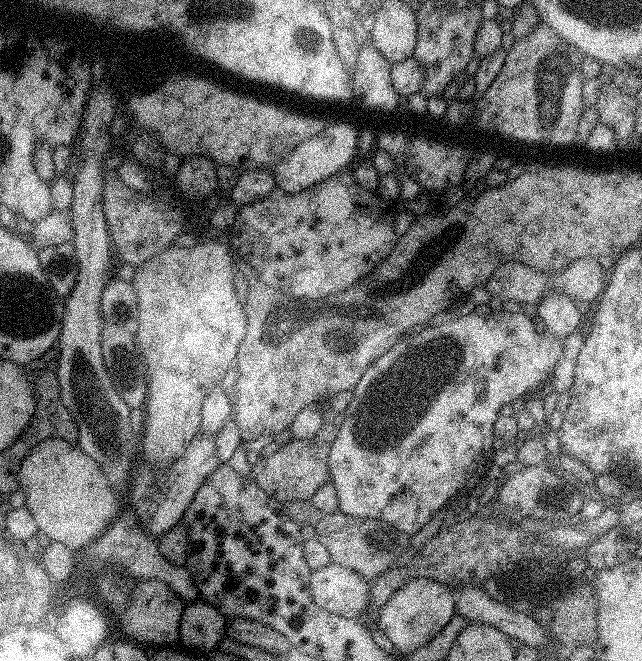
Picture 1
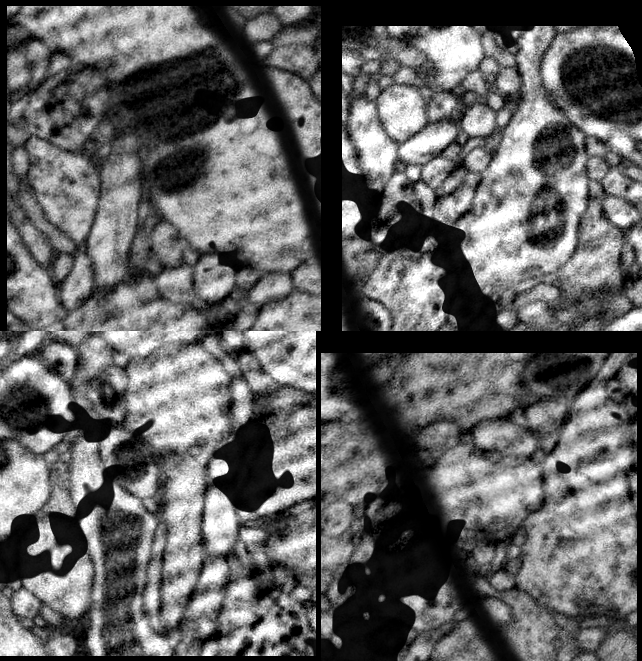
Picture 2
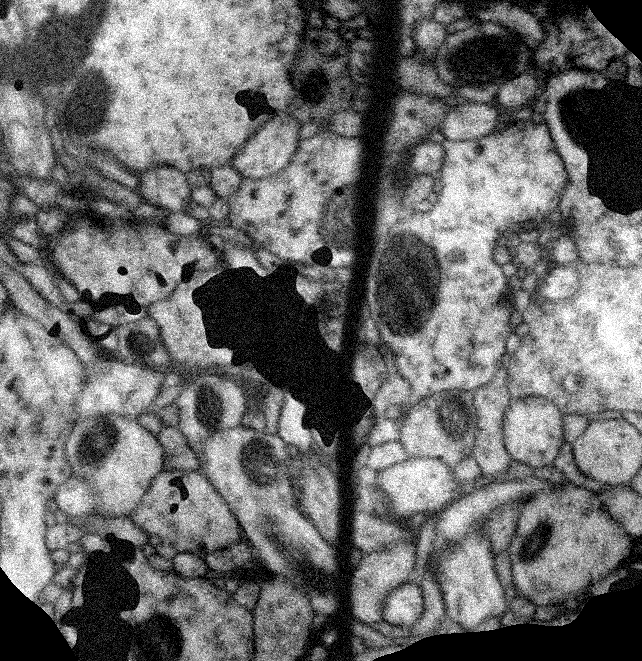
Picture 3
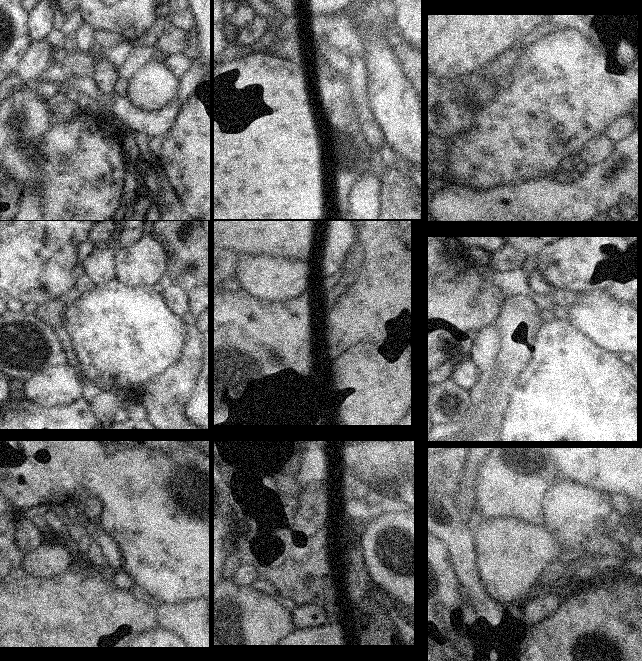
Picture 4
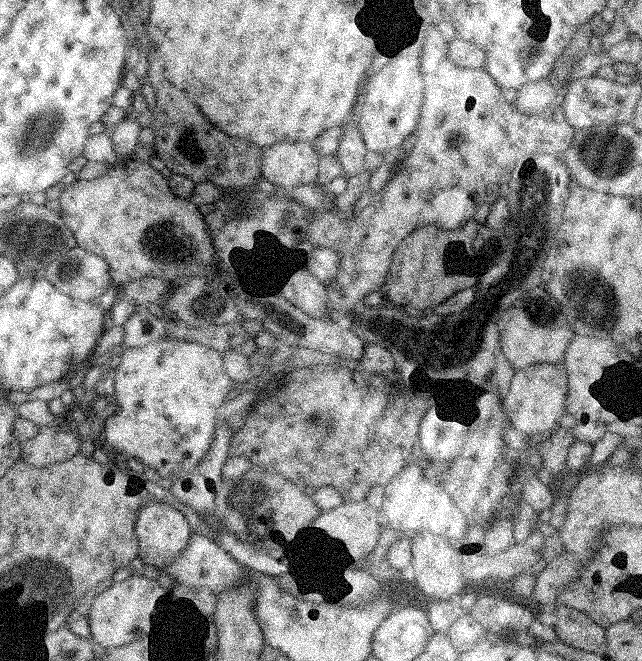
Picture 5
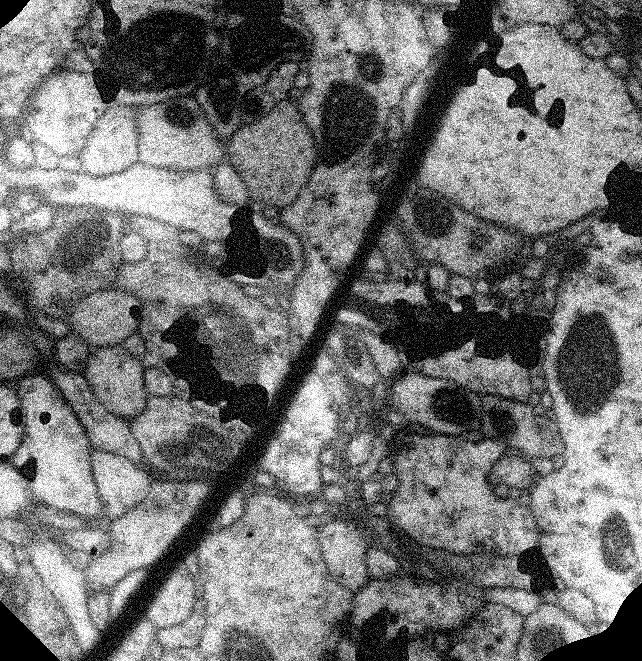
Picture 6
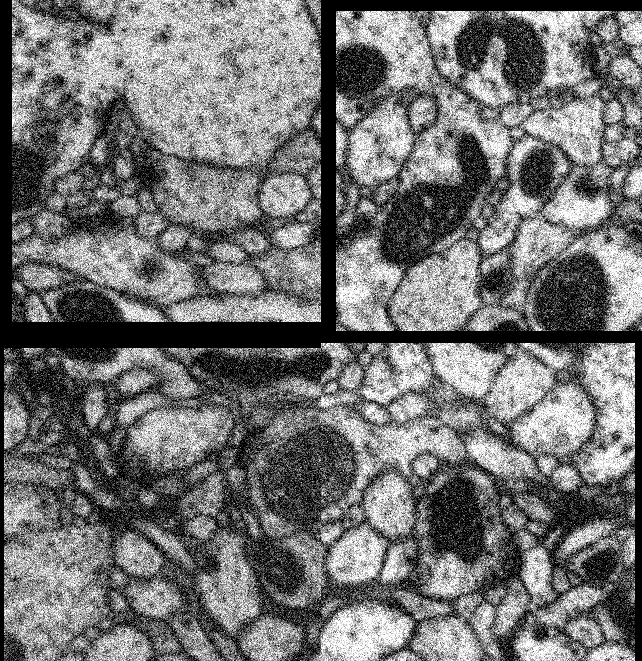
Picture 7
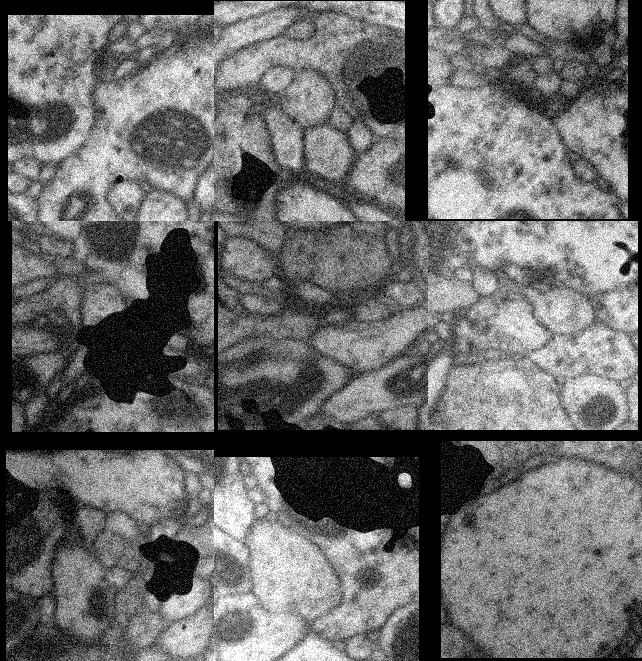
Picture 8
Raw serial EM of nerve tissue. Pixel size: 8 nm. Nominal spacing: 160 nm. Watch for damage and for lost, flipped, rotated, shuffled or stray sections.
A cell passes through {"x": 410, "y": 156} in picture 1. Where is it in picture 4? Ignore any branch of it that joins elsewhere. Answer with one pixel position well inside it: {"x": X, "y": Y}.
{"x": 144, "y": 263}

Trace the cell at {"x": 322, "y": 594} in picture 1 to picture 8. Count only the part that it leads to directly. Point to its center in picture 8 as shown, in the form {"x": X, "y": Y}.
{"x": 330, "y": 156}

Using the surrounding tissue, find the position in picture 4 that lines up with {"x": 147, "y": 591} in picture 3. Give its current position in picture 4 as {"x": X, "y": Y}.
{"x": 583, "y": 615}

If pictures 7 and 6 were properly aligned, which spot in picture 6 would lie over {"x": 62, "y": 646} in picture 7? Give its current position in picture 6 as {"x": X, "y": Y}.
{"x": 222, "y": 621}

